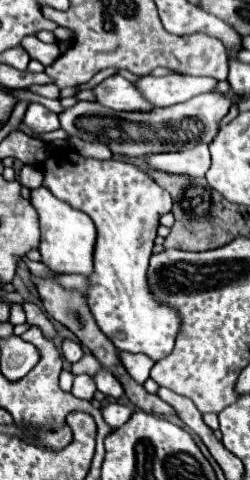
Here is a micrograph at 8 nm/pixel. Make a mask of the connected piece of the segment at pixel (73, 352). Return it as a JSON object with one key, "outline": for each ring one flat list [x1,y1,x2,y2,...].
{"outline":[[66,339,66,341,62,343,62,355,64,355,64,359,66,359,68,363,76,363,76,361,82,359,84,351,82,351,82,347,80,347,78,343]]}

